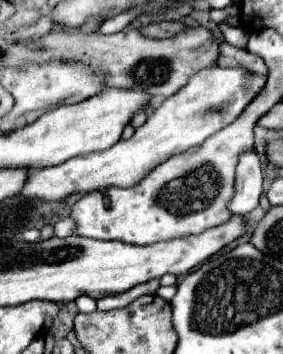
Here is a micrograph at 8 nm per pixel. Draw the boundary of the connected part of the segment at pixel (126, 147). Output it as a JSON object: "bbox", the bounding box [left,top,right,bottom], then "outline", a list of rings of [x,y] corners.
{"bbox":[17,66,265,202],"outline":[[[215,66],[209,70],[201,70],[197,72],[197,76],[189,80],[185,88],[165,98],[161,106],[157,106],[147,116],[147,122],[135,128],[135,134],[129,140],[121,138],[117,144],[113,144],[113,148],[105,152],[77,156],[73,160],[67,160],[65,164],[31,172],[17,196],[23,196],[25,200],[61,202],[71,194],[87,194],[111,186],[129,188],[133,184],[139,184],[157,164],[165,162],[171,156],[183,154],[193,146],[203,144],[209,136],[229,126],[263,86],[265,86],[265,78],[255,76],[245,68]]]}

